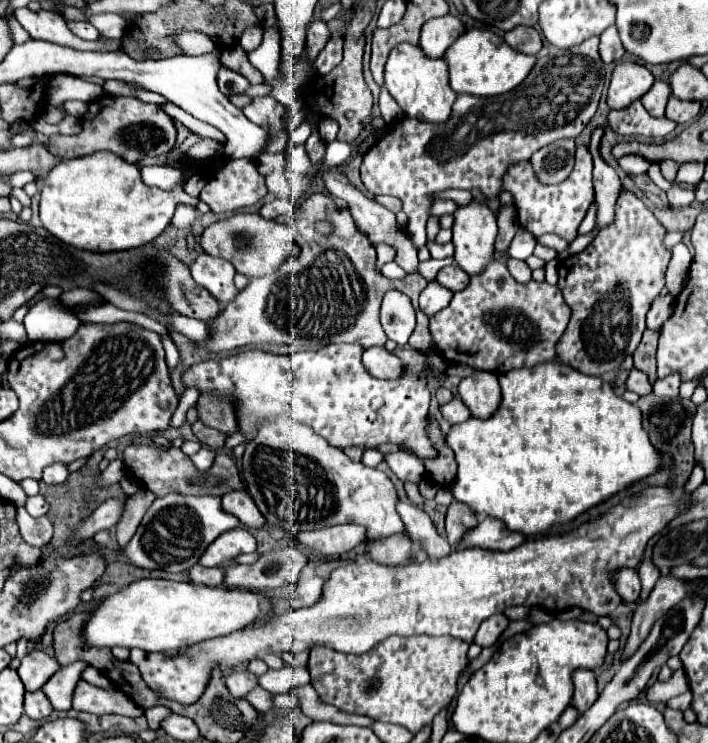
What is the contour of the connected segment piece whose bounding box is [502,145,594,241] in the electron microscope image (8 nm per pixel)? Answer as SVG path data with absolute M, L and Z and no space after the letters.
M586 145L576 147L576 163L572 173L558 185L544 185L538 181L536 173L530 167L530 161L520 161L512 167L508 167L508 173L504 173L502 189L508 191L514 199L518 223L530 231L534 237L540 237L544 233L556 233L566 241L576 239L578 227L594 201L594 185L592 185L592 155Z

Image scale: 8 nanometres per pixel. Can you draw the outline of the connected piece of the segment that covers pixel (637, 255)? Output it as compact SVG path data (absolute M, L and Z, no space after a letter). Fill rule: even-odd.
M624 191L616 203L616 219L612 221L612 227L606 227L600 231L600 235L582 251L576 255L566 257L560 261L560 279L558 285L562 289L564 301L572 309L572 319L562 335L556 351L558 359L586 375L606 377L614 373L626 355L632 355L642 339L642 333L646 329L646 313L652 305L652 301L660 295L664 289L664 273L666 265L672 257L672 251L664 247L666 229L662 223L654 217L654 213L630 191Z

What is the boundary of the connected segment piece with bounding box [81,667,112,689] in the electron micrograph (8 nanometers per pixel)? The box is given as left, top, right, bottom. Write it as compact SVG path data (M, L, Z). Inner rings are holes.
M86 667L82 671L81 678L84 681L88 681L88 683L92 683L92 685L96 685L96 687L100 687L100 689L110 689L112 687L112 683L98 669L94 669L94 667Z

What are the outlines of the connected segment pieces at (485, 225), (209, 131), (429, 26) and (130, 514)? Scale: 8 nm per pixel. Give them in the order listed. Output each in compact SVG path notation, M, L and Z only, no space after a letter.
M472 199L468 205L458 205L454 211L454 225L452 225L452 243L456 247L454 259L456 263L468 273L478 275L484 271L484 267L492 261L494 253L494 239L496 239L498 227L496 227L496 215L492 209L478 199Z
M164 105L164 111L168 111L174 119L185 125L192 133L214 139L214 141L218 141L222 145L226 143L226 137L218 129L214 129L210 124L197 120L192 115L180 109L180 107L176 107L176 105Z
M454 15L428 19L422 27L420 47L428 57L444 57L446 49L464 33L464 25Z
M140 489L136 495L126 499L126 511L118 523L118 531L116 531L116 539L118 539L118 547L126 547L132 539L132 535L136 533L144 513L148 511L148 507L152 505L152 501L156 499L156 495L152 495L148 489Z

